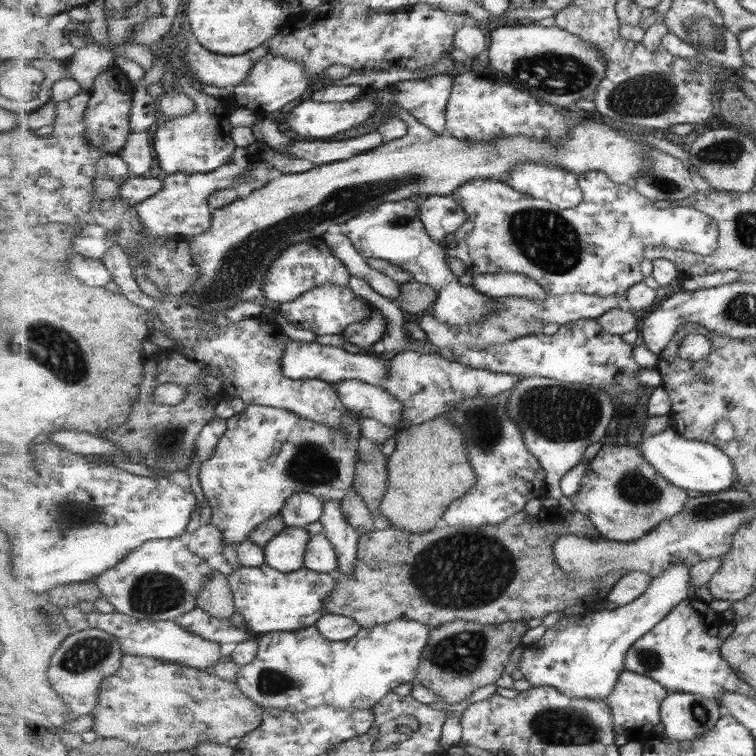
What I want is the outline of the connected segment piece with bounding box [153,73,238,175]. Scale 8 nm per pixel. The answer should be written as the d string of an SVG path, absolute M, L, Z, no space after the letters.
M175 73L181 84L182 92L188 94L197 104L191 114L175 117L158 125L153 138L156 158L160 167L169 175L177 173L197 174L215 172L229 162L238 147L231 138L229 122L229 102L198 91L187 74Z

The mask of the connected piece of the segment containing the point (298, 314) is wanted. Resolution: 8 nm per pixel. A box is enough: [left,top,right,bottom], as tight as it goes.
[275,284,374,336]

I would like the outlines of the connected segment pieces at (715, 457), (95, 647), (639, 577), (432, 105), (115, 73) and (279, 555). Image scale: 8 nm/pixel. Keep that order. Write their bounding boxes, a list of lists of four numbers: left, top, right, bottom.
[[637,428,737,493],[47,628,127,719],[604,571,652,606],[393,73,455,135],[83,64,134,155],[265,527,310,572]]

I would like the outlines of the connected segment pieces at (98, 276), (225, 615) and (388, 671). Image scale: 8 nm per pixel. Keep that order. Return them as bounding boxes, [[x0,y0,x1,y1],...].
[[67,253,114,288],[197,570,238,620],[237,619,432,712]]

